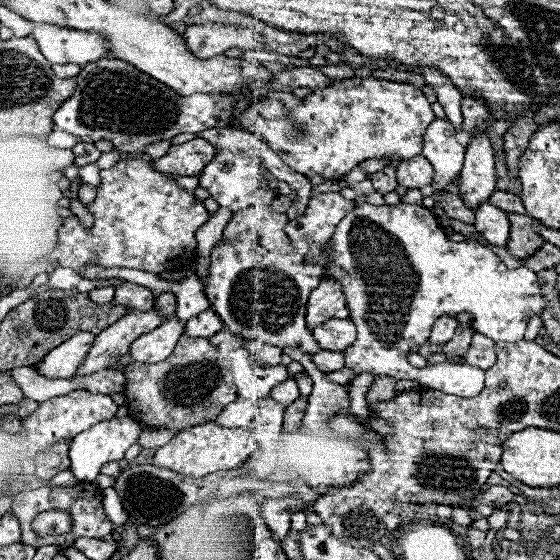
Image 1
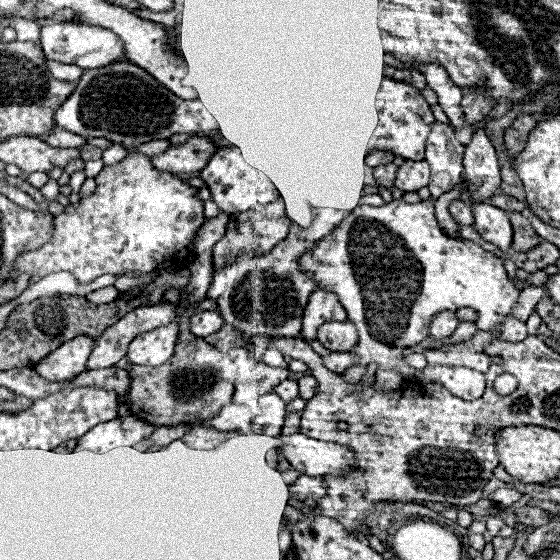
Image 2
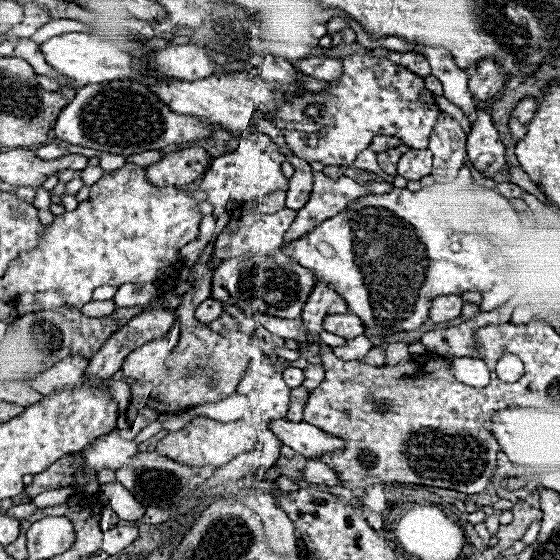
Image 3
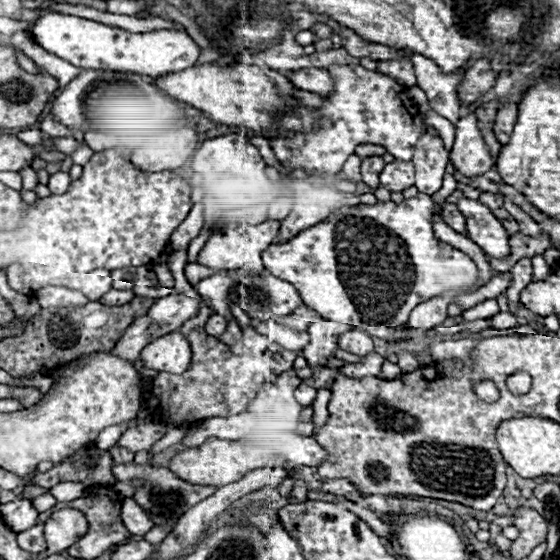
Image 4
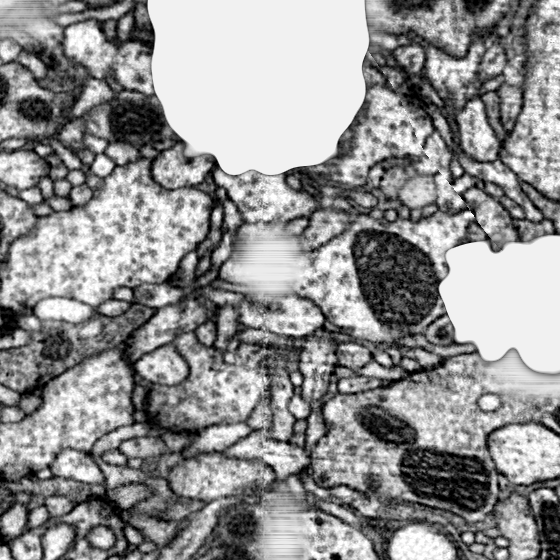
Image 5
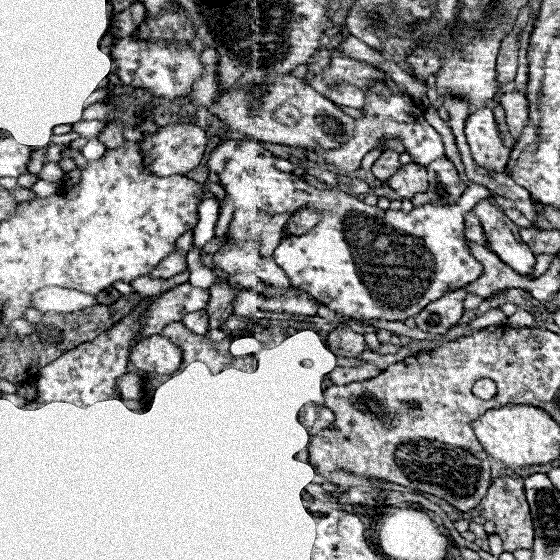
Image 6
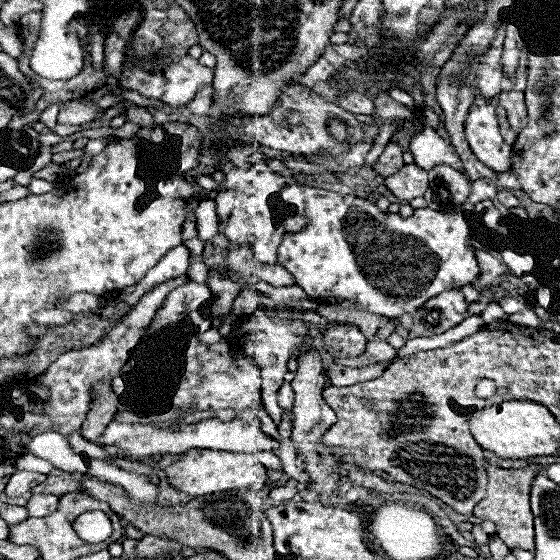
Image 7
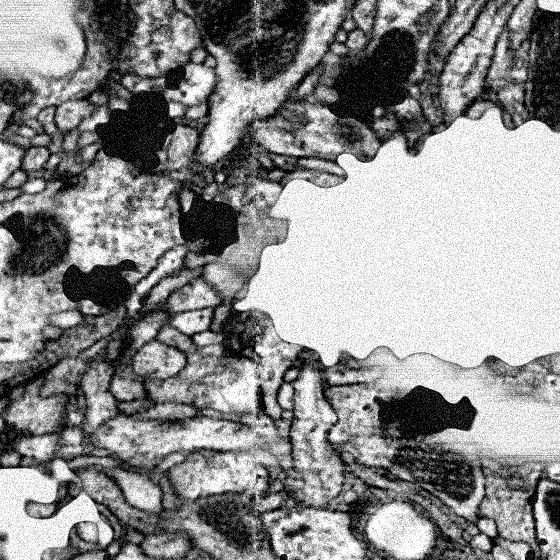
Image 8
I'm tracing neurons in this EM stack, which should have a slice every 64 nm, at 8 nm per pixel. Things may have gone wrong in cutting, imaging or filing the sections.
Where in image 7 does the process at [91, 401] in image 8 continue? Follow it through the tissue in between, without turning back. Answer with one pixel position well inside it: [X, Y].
[105, 404]

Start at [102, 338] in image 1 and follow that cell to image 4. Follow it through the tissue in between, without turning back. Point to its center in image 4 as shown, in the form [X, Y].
[169, 314]

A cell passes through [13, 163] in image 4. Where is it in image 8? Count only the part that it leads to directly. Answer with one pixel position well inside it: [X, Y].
[0, 160]

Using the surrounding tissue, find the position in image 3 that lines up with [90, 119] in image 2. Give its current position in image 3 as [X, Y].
[86, 132]

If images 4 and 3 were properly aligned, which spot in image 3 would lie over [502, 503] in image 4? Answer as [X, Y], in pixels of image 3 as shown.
[493, 488]

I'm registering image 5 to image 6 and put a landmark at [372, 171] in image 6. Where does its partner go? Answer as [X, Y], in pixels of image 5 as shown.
[379, 184]

